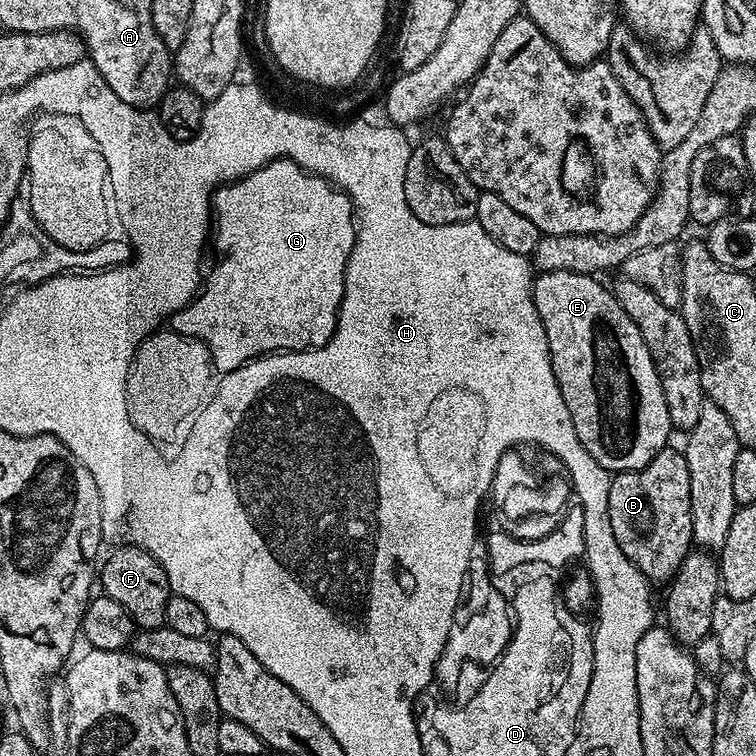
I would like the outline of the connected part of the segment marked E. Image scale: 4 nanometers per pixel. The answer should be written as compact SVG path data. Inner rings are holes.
M542 272L532 281L532 297L538 310L538 318L542 318L542 326L546 330L546 342L550 346L554 378L562 390L562 402L566 402L566 410L570 410L570 422L574 422L574 430L582 442L582 446L597 460L609 474L617 472L633 472L646 466L669 443L668 435L673 435L674 429L670 422L670 410L666 410L666 394L662 394L662 382L658 378L658 370L654 366L654 358L650 358L650 350L646 350L646 342L634 326L630 314L622 310L616 300L616 293L611 287L603 288L595 275L586 272Z

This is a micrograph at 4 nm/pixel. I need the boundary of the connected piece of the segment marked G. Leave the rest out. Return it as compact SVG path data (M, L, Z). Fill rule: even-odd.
M285 158L271 160L266 166L246 174L240 180L233 180L231 184L221 184L212 194L211 215L214 217L214 240L216 236L216 252L220 255L220 261L213 266L209 276L207 273L202 287L192 297L188 307L183 308L182 314L176 318L176 328L200 337L208 349L213 369L220 374L233 372L241 365L247 364L250 360L259 359L263 355L278 351L304 351L307 348L320 348L328 343L336 329L337 315L340 313L346 262L356 245L358 221L354 215L352 199L329 180L323 180L320 176L315 176L313 172L307 172L302 166Z

